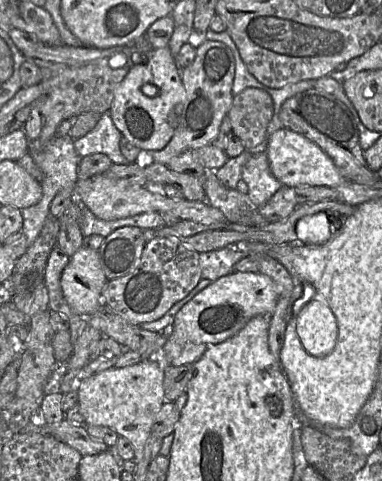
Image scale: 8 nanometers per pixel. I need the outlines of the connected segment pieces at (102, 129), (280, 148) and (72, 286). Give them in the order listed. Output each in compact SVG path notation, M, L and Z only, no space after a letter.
M103 113L93 130L85 136L74 140L74 148L80 158L103 153L113 164L127 164L129 161L122 155L119 142L122 135L115 127L109 113Z
M283 127L268 136L266 154L271 172L283 186L312 185L336 188L345 181L333 160L318 145L288 128Z
M83 246L70 257L60 279L66 301L83 317L103 304L102 291L107 282L99 252Z

